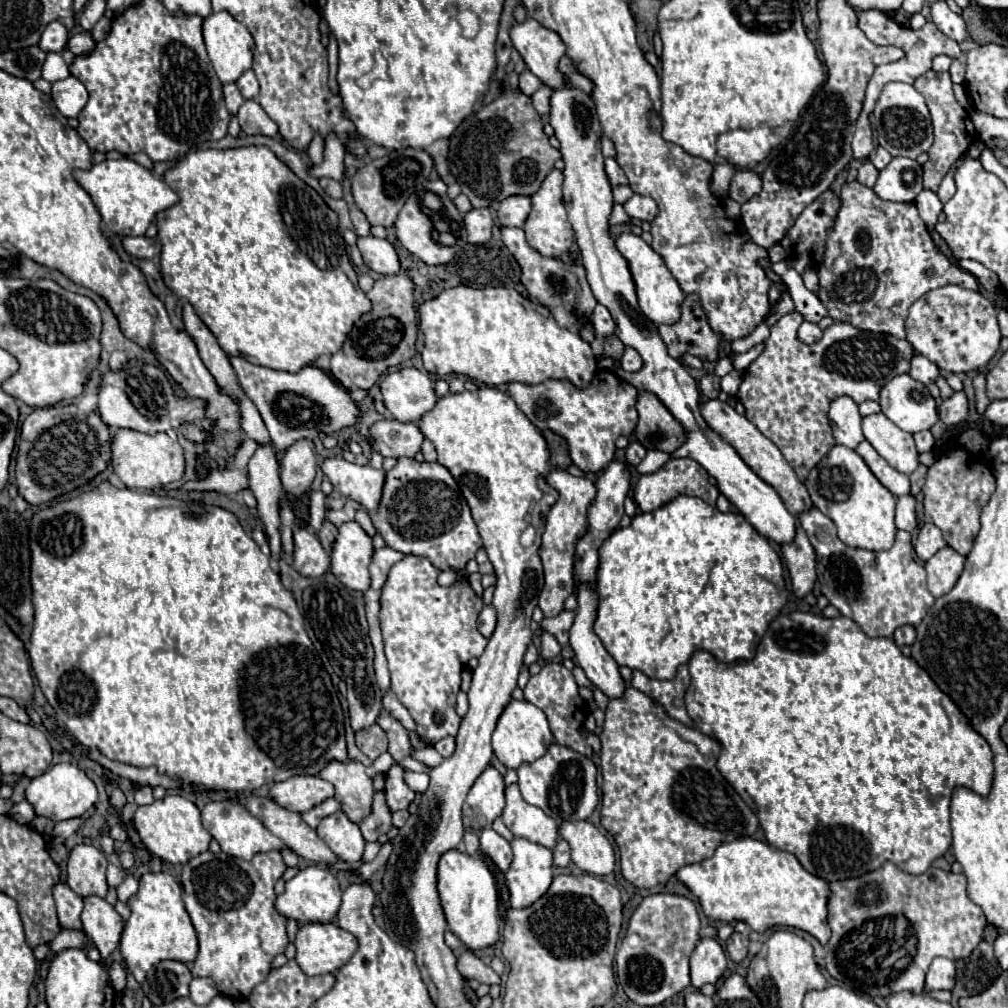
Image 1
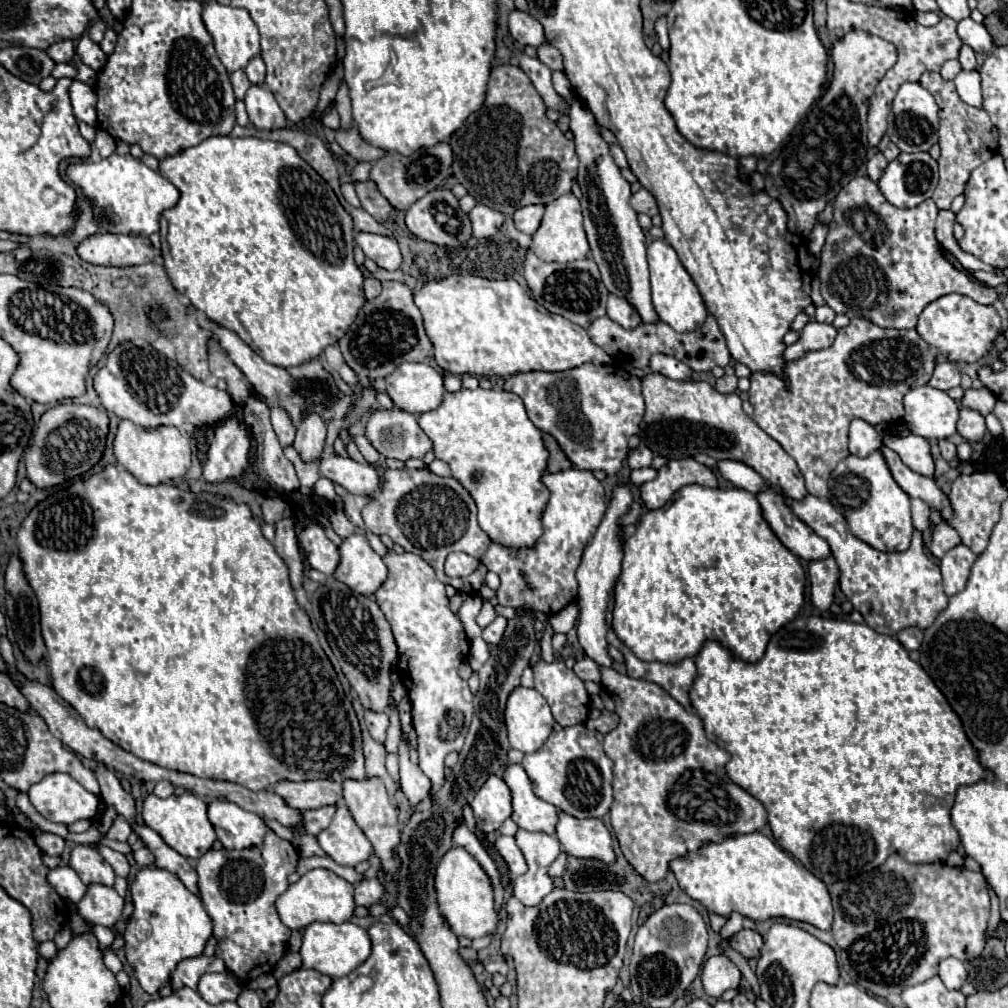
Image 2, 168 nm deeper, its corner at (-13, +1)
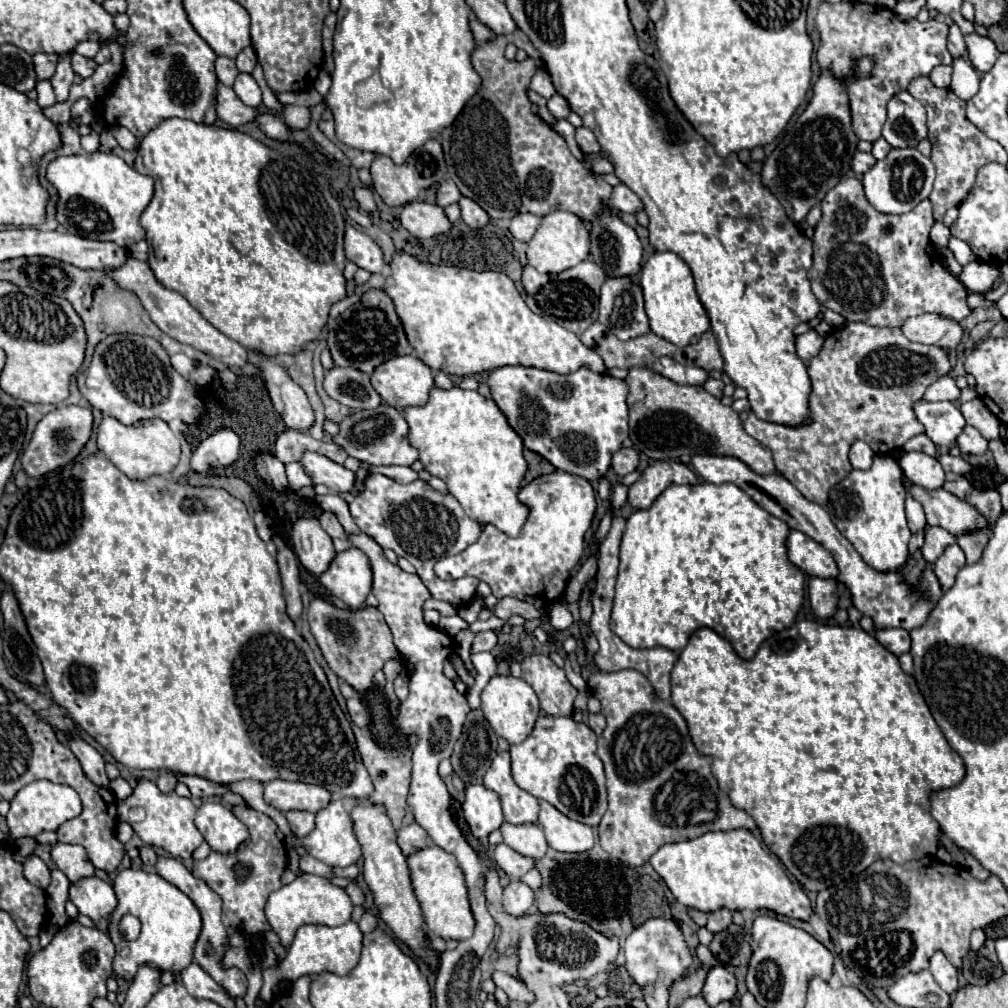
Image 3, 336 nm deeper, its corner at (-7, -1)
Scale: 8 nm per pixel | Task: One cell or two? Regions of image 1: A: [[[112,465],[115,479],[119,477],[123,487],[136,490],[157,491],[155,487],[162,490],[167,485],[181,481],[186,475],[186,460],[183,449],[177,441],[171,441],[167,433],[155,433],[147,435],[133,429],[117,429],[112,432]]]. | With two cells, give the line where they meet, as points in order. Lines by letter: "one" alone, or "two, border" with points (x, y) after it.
A: one

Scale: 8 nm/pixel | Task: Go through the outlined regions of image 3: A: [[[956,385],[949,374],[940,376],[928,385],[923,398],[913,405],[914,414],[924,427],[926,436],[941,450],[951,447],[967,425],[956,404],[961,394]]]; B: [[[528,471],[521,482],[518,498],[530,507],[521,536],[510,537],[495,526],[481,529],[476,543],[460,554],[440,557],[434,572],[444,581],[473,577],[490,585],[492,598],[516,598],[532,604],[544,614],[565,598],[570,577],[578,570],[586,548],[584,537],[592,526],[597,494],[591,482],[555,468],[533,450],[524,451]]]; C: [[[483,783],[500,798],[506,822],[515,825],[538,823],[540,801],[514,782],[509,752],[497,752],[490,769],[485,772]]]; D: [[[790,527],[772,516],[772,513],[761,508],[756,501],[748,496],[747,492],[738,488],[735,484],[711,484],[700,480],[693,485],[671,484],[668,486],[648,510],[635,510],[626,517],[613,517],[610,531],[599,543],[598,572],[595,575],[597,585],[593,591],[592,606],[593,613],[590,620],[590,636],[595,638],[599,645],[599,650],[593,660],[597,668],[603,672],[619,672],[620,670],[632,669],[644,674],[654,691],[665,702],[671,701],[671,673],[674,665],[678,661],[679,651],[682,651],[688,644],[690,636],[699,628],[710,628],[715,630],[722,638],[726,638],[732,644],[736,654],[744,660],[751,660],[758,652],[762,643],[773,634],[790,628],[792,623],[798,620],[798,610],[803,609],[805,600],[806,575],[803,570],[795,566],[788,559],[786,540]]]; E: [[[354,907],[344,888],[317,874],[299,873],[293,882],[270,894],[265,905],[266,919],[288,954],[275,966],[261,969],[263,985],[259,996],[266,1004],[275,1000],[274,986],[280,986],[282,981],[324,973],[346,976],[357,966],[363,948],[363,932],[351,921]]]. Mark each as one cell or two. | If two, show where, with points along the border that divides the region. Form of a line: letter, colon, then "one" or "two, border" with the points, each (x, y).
A: two, border (923, 399), (930, 401), (949, 400), (955, 403)
B: two, border (556, 469), (550, 473), (538, 475), (521, 487)
C: one
D: two, border (626, 517), (618, 546), (618, 567), (609, 627), (631, 647), (658, 646), (678, 653)
E: two, border (350, 921), (335, 926), (317, 923), (304, 924), (295, 932), (287, 948)

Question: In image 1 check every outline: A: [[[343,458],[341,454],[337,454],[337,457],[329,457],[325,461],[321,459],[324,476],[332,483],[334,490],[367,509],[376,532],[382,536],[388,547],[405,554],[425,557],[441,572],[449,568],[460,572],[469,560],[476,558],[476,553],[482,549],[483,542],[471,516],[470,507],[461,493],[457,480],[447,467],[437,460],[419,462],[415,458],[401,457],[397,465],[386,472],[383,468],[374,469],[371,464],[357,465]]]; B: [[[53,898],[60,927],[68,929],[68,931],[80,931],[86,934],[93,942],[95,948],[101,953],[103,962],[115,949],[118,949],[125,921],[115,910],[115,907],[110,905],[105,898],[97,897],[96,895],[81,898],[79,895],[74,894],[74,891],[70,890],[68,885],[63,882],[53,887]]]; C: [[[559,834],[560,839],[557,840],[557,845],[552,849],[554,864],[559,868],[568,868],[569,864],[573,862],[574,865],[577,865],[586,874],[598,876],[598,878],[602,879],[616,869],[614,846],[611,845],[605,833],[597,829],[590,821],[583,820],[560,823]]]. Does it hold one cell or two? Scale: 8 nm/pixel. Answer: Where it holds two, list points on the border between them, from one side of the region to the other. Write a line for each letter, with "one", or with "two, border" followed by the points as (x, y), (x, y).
A: two, border (386, 472), (379, 506), (375, 511), (369, 513)
B: two, border (83, 898), (80, 921), (85, 933)
C: two, border (560, 838), (562, 837), (568, 843), (570, 859), (572, 861)

